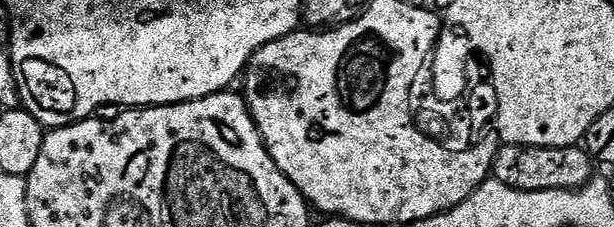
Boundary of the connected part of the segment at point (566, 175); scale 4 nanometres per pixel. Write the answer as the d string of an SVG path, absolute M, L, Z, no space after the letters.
M505 145L493 162L492 178L516 191L578 191L595 177L595 164L584 146L520 147Z

